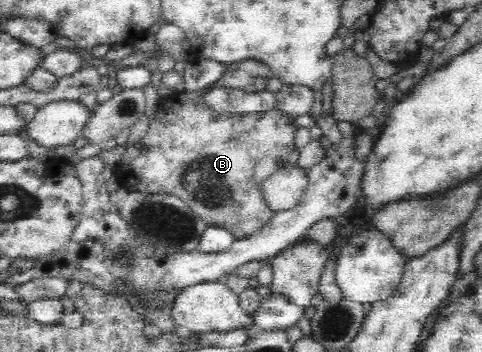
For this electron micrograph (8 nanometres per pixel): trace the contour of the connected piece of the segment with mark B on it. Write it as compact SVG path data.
M245 59L239 63L227 64L223 77L211 87L194 92L183 91L175 93L173 97L163 98L158 104L157 112L150 116L146 134L140 141L125 148L125 153L111 173L127 191L177 195L207 226L227 229L236 239L250 237L273 216L262 195L261 181L265 182L271 173L287 163L289 154L296 148L294 135L298 127L293 124L290 116L277 108L248 114L217 112L204 103L204 95L211 88L219 87L237 88L247 92L263 91L272 76L269 66L263 62Z

